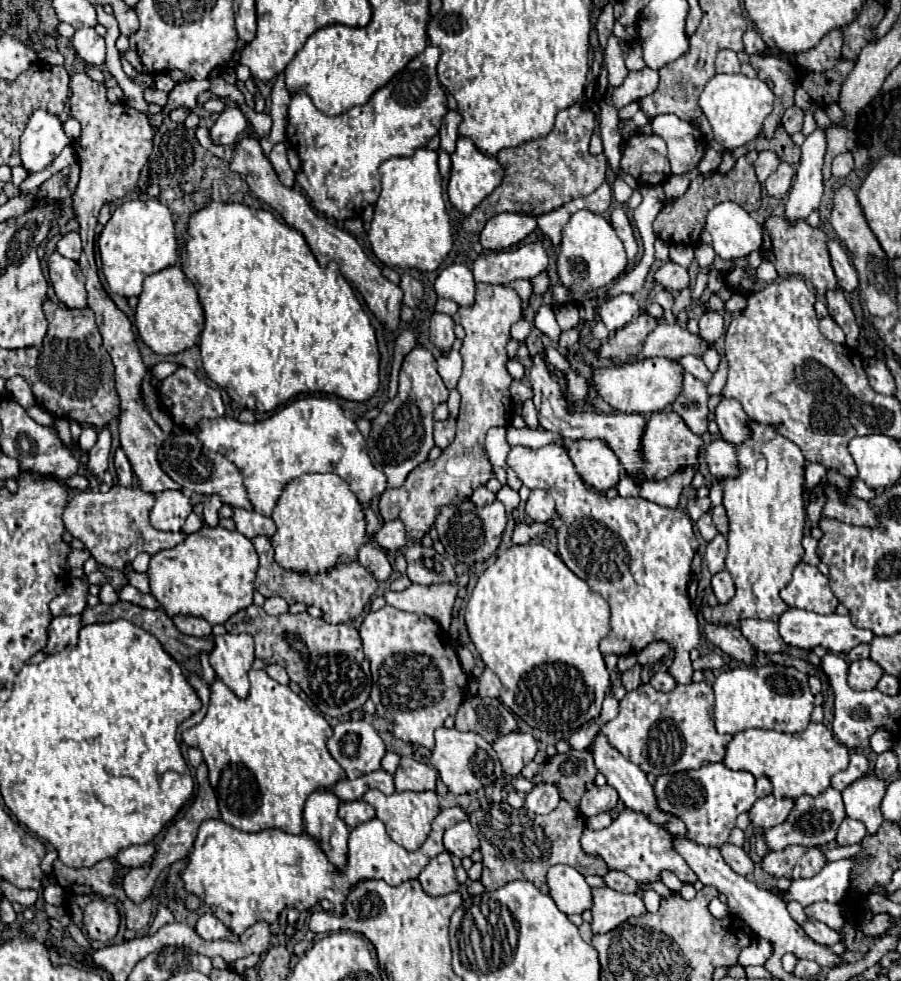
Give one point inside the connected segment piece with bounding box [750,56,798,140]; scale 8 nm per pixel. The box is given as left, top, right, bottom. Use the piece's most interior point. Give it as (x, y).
(780, 75)

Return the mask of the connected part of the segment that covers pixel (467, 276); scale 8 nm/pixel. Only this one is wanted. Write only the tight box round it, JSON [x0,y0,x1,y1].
[434,264,476,306]

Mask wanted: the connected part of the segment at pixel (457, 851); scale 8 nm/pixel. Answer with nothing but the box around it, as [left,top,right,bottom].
[444,820,478,858]

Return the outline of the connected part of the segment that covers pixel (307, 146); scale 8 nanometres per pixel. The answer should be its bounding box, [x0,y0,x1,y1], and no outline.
[286,46,448,220]

